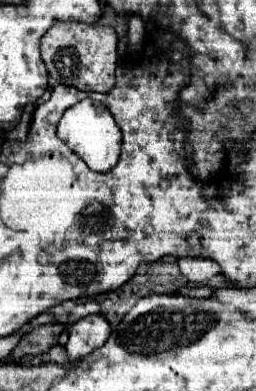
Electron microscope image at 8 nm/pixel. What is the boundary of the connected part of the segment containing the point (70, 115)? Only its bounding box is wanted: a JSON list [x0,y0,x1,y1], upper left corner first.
[57,98,121,172]

